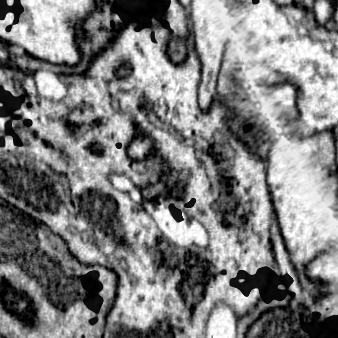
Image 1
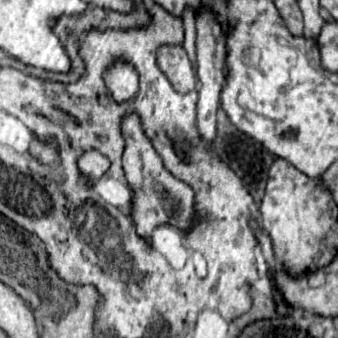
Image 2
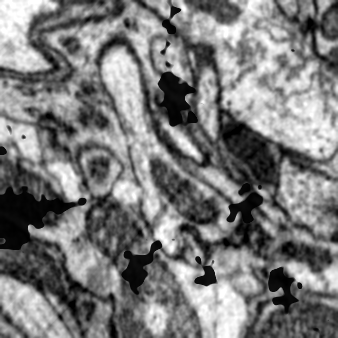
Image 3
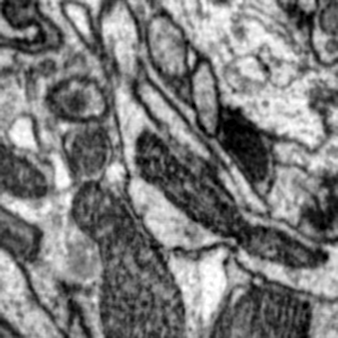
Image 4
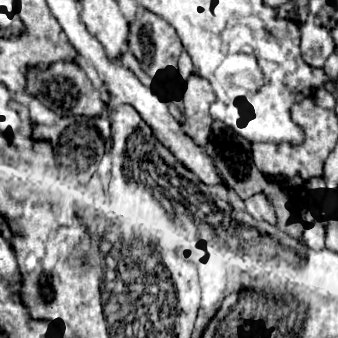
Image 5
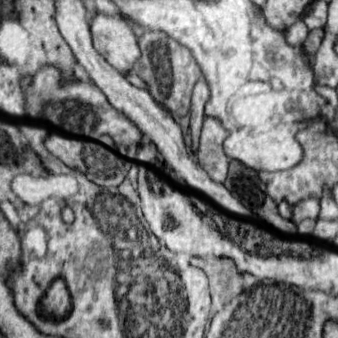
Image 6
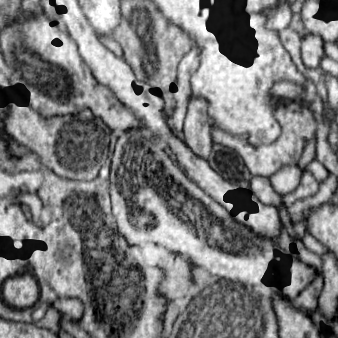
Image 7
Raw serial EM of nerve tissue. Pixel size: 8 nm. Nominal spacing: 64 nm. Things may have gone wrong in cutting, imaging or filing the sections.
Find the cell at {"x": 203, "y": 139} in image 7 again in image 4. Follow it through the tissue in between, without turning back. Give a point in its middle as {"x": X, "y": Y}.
{"x": 205, "y": 96}

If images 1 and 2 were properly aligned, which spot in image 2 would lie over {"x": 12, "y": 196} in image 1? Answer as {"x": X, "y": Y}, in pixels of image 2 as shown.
{"x": 8, "y": 206}

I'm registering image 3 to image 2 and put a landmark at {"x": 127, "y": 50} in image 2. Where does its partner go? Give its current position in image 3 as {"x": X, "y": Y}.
{"x": 123, "y": 48}

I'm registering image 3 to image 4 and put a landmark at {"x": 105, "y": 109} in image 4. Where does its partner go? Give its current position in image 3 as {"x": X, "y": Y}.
{"x": 115, "y": 129}

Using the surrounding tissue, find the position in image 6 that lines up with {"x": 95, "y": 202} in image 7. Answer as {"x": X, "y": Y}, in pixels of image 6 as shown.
{"x": 128, "y": 208}

